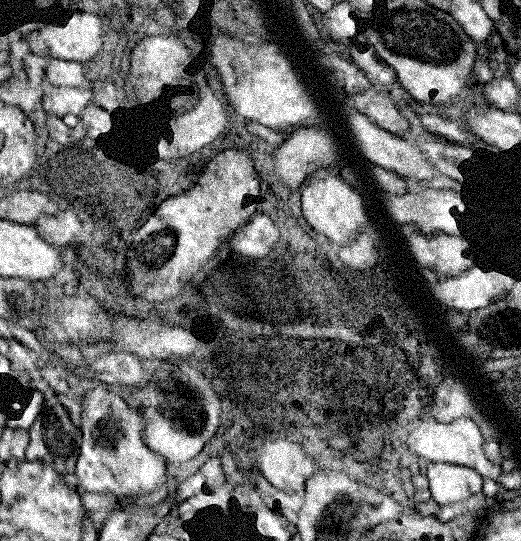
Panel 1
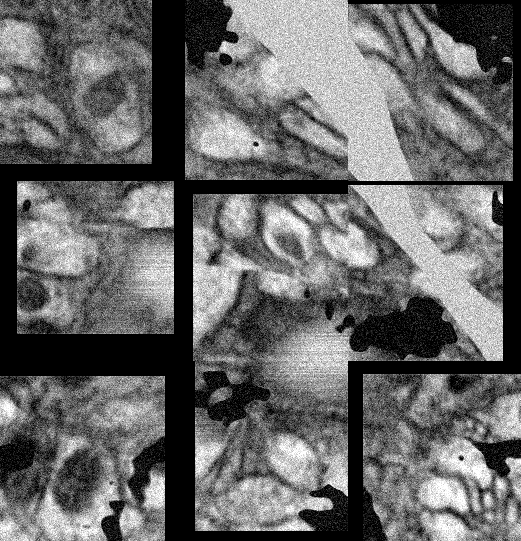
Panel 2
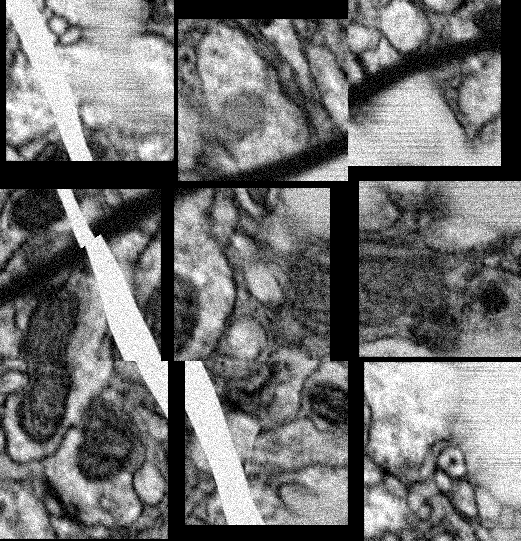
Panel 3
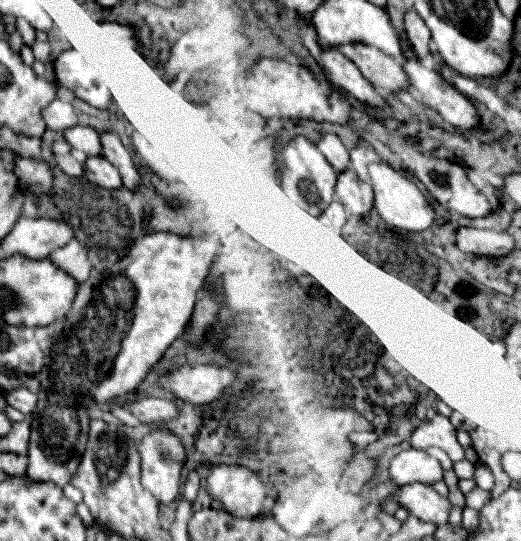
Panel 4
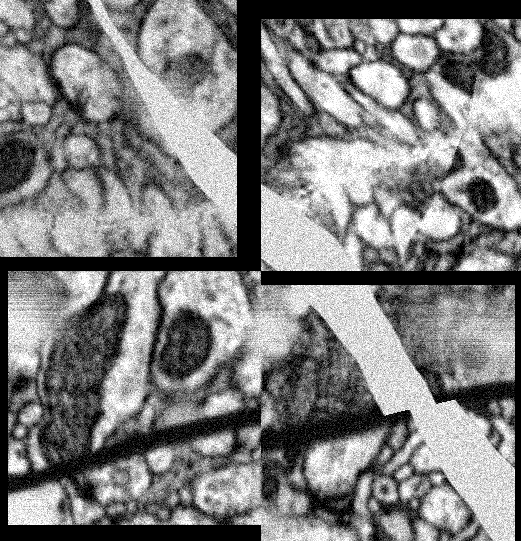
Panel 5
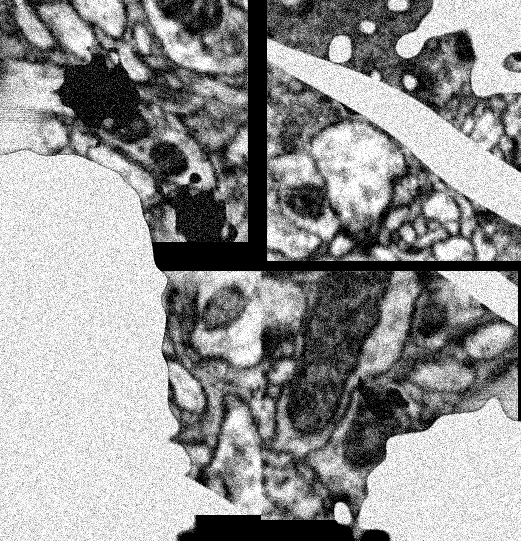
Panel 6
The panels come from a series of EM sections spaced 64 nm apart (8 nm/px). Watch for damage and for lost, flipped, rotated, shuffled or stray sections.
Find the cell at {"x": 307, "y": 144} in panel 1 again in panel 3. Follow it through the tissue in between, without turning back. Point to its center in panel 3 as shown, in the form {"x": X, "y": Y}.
{"x": 223, "y": 215}

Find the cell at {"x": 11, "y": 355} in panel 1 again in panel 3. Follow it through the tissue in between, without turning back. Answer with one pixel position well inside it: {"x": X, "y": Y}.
{"x": 12, "y": 382}

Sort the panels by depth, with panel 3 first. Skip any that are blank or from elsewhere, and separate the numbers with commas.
3, 5, 6, 4, 2, 1

